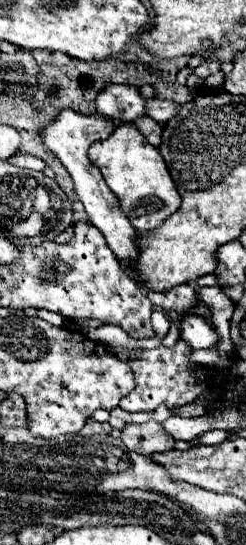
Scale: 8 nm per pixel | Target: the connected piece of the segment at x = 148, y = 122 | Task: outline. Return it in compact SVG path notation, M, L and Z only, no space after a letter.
M139 117L137 121L135 121L135 125L139 127L139 131L145 135L145 139L153 145L153 147L159 147L159 143L161 143L161 127L159 127L159 123L157 121L153 121L151 117Z

